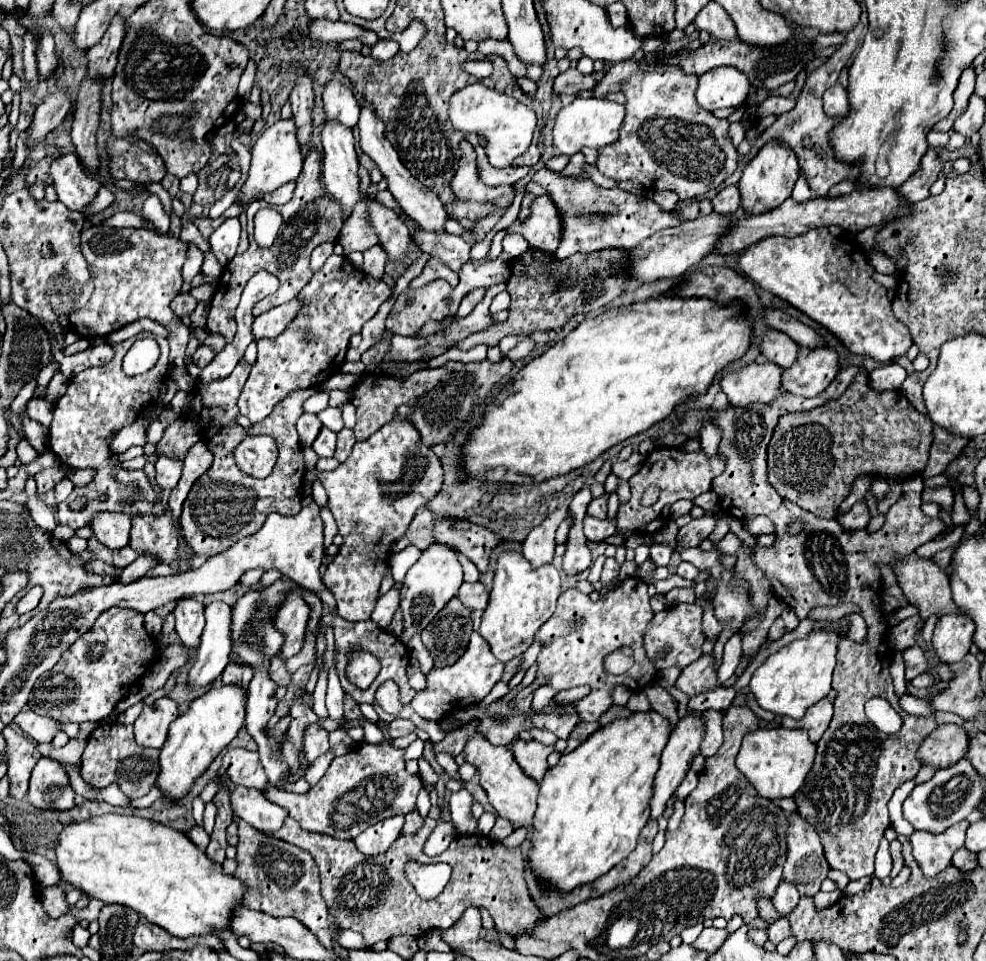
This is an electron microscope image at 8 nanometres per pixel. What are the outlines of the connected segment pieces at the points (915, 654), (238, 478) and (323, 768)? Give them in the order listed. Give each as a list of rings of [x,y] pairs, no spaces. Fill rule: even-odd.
[[[913,646],[913,648],[907,648],[903,652],[903,658],[905,658],[905,676],[907,680],[913,680],[917,674],[921,672],[927,672],[929,670],[929,662],[925,658],[925,652],[919,648],[919,646]]]
[[[313,386],[305,390],[293,390],[281,402],[277,402],[273,412],[263,422],[253,424],[251,430],[233,426],[233,430],[225,430],[225,434],[219,434],[213,438],[213,442],[209,442],[209,448],[215,456],[213,464],[193,484],[181,514],[181,532],[197,556],[213,556],[227,550],[233,542],[261,528],[271,512],[293,516],[301,510],[301,484],[305,478],[305,464],[303,446],[299,444],[295,422],[303,414],[303,402],[309,396],[317,394],[317,390],[319,388]],[[245,434],[269,434],[277,442],[279,448],[277,466],[265,480],[257,480],[249,474],[243,474],[233,462],[231,456],[233,444],[241,440]]]
[[[327,752],[327,754],[323,754],[323,758],[319,758],[317,762],[311,762],[311,764],[309,764],[309,774],[305,774],[305,780],[307,780],[311,786],[315,786],[315,784],[323,778],[323,774],[327,772],[331,760],[333,760],[333,754]]]

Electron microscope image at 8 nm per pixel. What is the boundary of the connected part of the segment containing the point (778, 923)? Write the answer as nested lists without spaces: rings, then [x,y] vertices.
[[[777,918],[775,922],[771,922],[771,924],[767,926],[767,932],[769,932],[769,940],[771,940],[773,944],[781,942],[783,938],[791,936],[791,928],[789,928],[789,920],[787,920],[787,918]]]

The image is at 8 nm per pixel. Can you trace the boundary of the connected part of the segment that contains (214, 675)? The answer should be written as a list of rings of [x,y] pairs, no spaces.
[[[215,600],[205,608],[205,630],[201,634],[201,644],[195,654],[193,666],[187,674],[187,688],[197,690],[219,680],[223,668],[229,662],[229,604]]]

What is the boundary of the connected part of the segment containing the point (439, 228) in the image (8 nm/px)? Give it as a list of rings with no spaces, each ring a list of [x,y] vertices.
[[[361,108],[361,118],[357,122],[357,128],[361,132],[361,148],[363,148],[363,152],[367,156],[371,156],[373,162],[379,166],[379,170],[387,178],[387,190],[395,196],[395,200],[401,204],[405,214],[411,216],[423,230],[437,232],[437,234],[445,232],[445,222],[451,218],[447,208],[445,208],[445,204],[437,198],[437,194],[427,190],[415,176],[411,176],[411,172],[401,164],[399,154],[395,152],[395,148],[391,146],[391,142],[383,134],[383,130],[385,130],[383,122],[373,114],[371,108]]]

